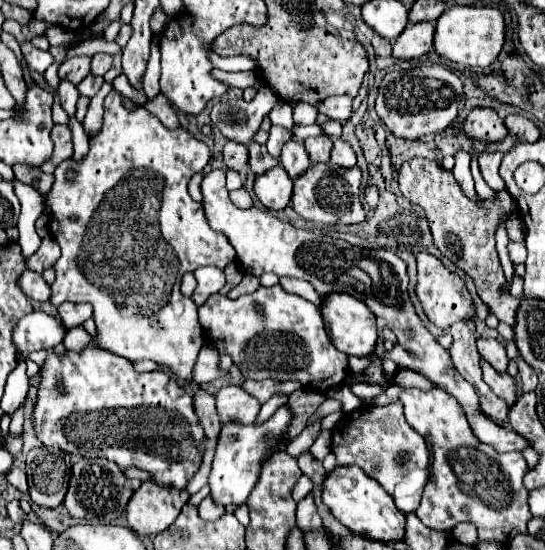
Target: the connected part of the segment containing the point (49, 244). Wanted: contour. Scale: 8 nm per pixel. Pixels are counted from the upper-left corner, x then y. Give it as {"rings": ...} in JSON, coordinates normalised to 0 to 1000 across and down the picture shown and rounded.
{"rings":[[[83,429],[79,440],[75,440],[72,458],[64,458],[64,465],[57,465],[57,473],[50,476],[50,487],[75,498],[83,487],[94,487],[108,473],[108,465],[112,465],[112,451],[101,440],[101,433]]]}

